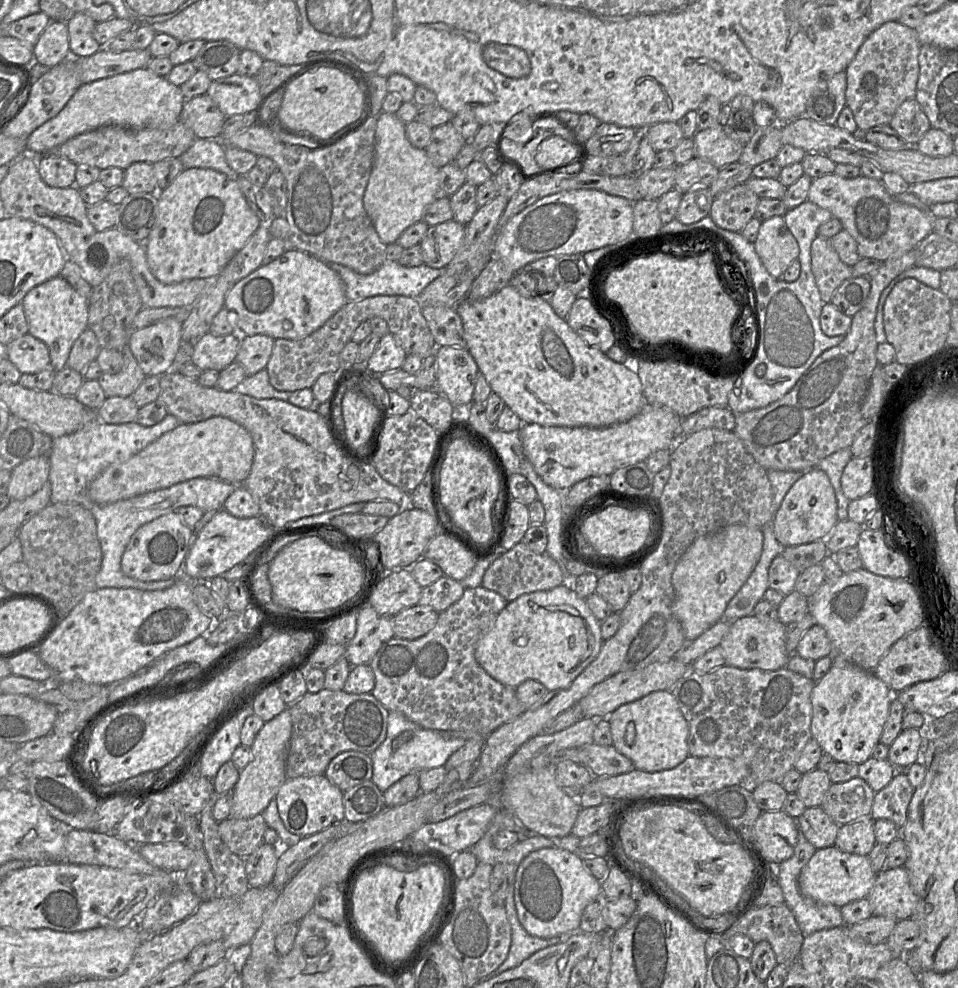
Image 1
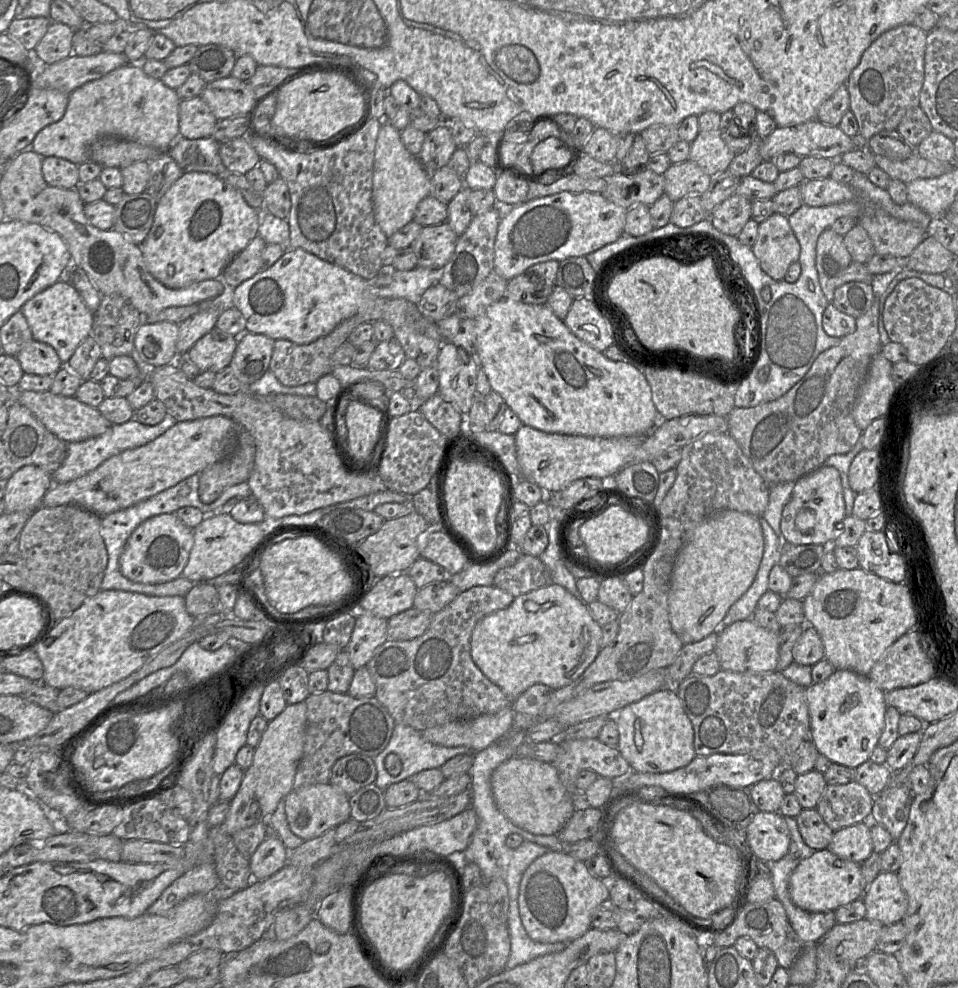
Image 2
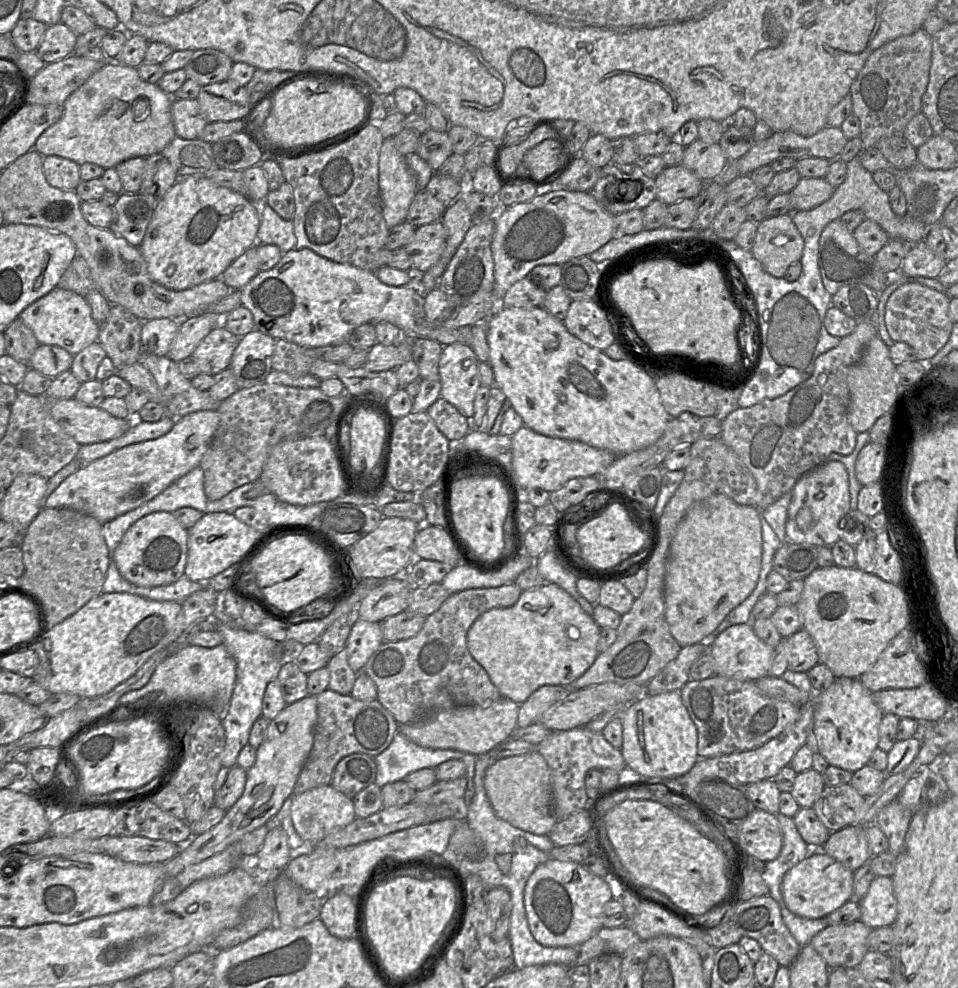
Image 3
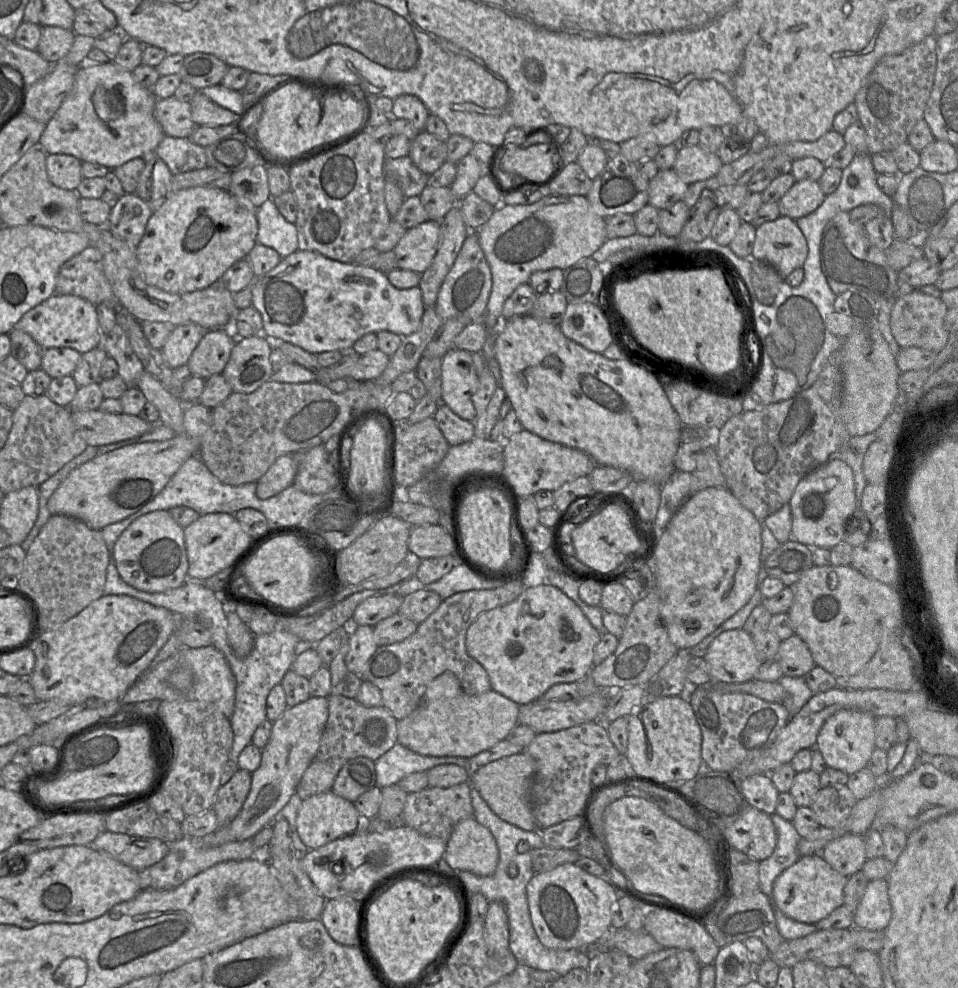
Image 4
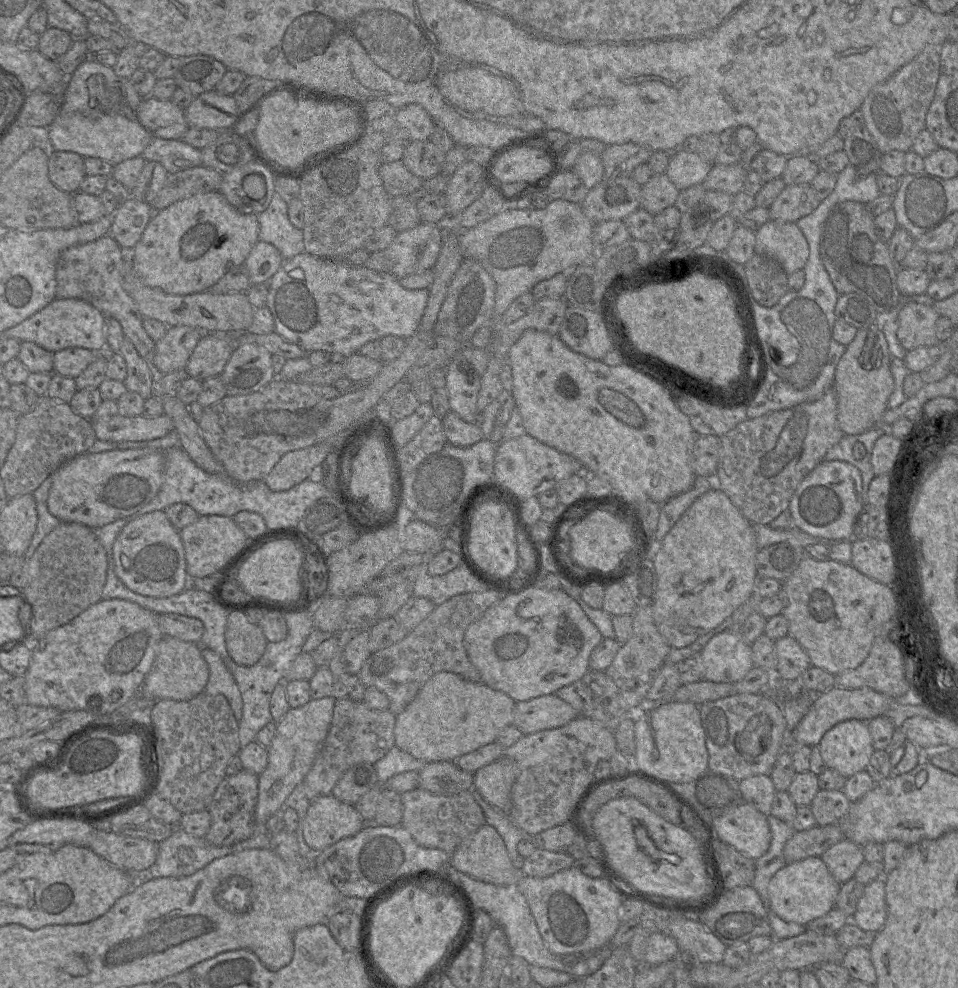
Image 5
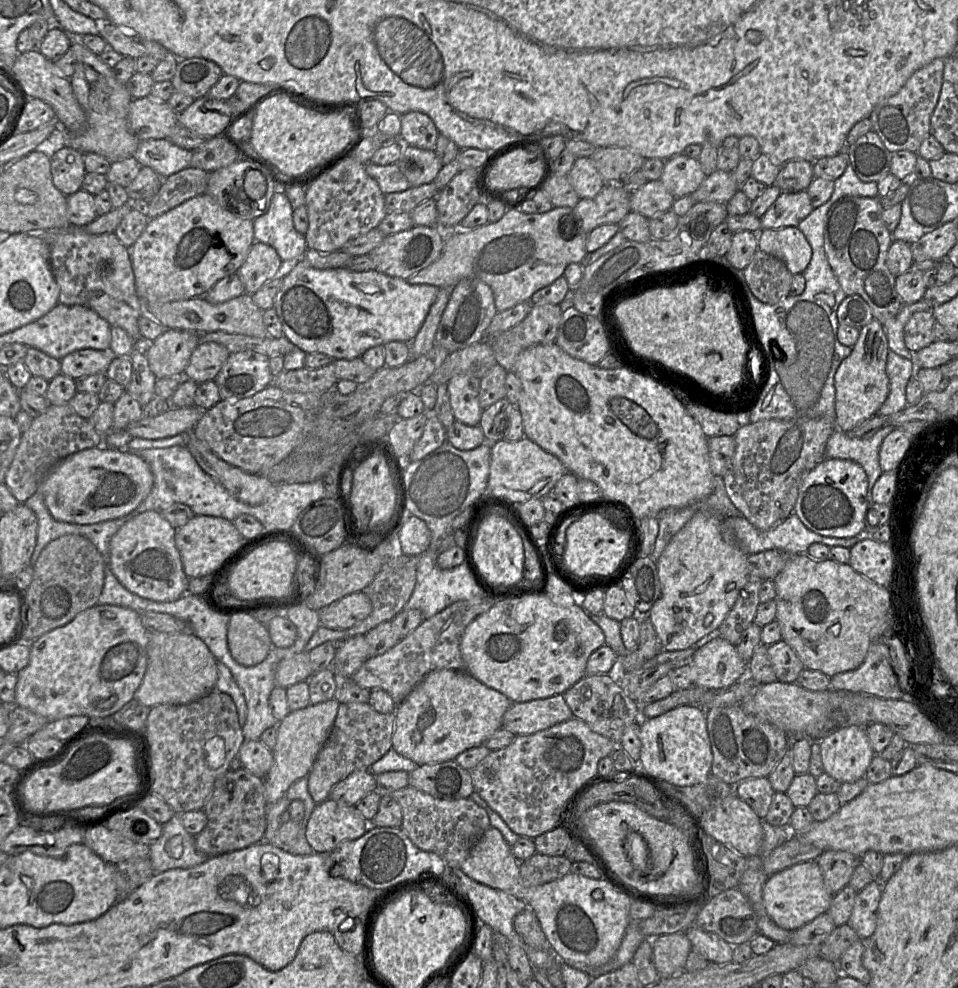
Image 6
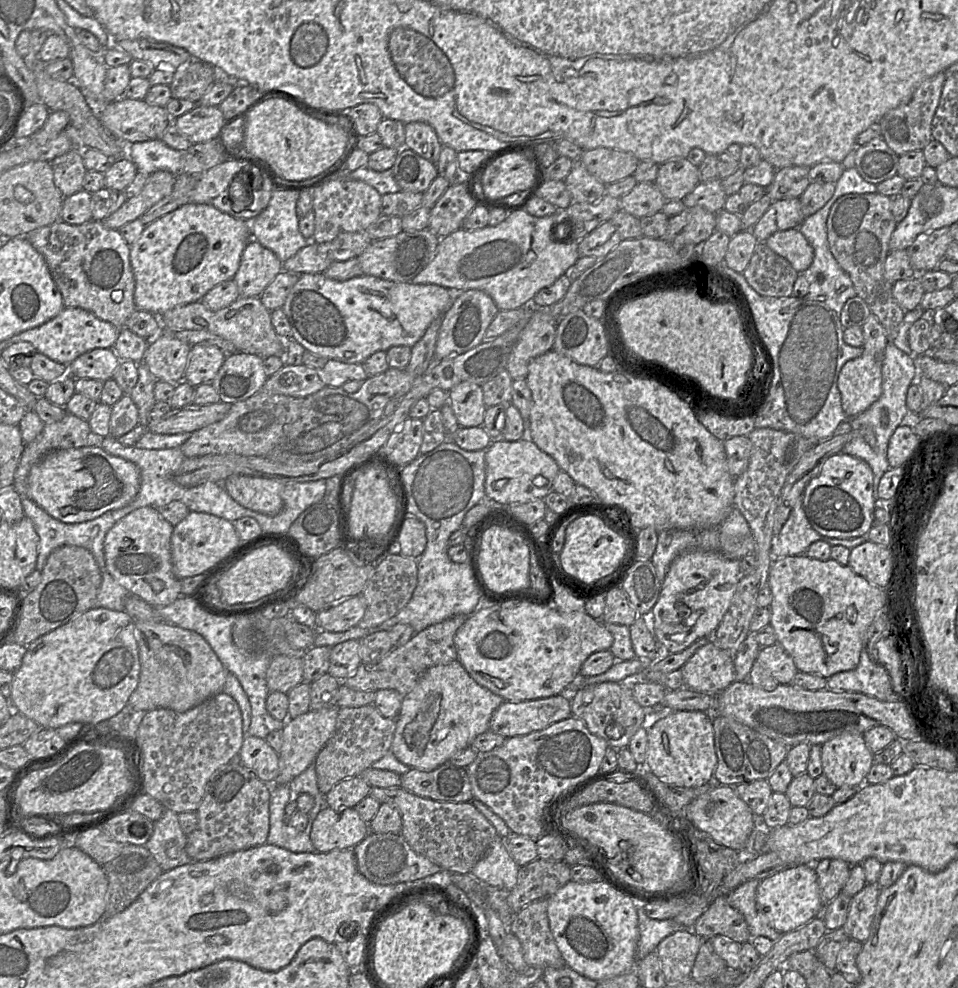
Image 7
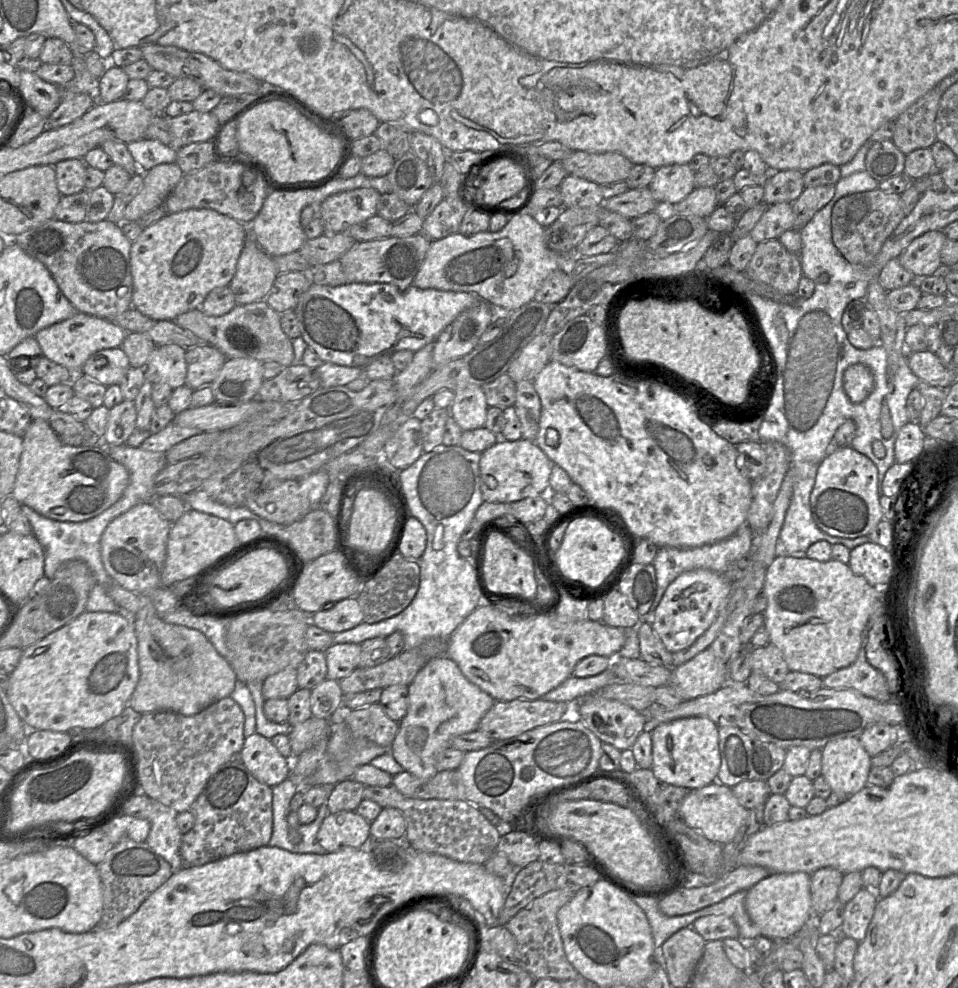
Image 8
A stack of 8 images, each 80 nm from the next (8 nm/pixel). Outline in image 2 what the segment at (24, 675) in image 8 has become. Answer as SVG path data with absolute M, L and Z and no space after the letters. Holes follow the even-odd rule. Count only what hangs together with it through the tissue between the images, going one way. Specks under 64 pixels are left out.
M100 590L70 616L58 620L34 649L44 668L42 683L57 689L71 686L96 692L137 671L194 624L182 596Z

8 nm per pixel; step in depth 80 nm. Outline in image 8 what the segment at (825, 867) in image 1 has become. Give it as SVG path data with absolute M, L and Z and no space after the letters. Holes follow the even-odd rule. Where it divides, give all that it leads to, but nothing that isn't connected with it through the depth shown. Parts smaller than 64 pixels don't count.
M805 872L769 874L747 891L745 909L761 936L785 941L816 921L812 914L810 875Z

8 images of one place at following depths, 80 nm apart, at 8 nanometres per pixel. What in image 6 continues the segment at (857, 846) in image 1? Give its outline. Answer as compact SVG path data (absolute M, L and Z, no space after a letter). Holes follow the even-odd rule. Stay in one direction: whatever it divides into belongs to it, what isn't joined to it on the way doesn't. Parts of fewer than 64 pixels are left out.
M825 850L816 861L821 869L825 886L835 895L848 885L860 857L846 851Z

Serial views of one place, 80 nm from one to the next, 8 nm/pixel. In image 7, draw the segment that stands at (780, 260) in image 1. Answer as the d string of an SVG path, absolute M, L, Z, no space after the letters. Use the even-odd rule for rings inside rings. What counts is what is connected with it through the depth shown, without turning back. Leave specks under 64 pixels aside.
M798 228L778 231L767 238L765 243L785 258L798 273L803 273L813 262L814 250Z

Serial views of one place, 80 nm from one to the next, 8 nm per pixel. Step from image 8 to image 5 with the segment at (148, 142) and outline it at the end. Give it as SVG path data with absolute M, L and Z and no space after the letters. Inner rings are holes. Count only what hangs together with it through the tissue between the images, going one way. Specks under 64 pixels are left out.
M153 138L142 153L146 161L159 162L169 174L202 165L201 149L182 139Z

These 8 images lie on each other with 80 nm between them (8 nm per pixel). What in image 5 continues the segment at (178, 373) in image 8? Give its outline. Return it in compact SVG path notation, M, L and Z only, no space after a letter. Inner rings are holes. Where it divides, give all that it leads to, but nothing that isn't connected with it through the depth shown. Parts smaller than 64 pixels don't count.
M170 326L165 335L155 342L153 369L164 375L184 369L203 336L203 332L190 326Z

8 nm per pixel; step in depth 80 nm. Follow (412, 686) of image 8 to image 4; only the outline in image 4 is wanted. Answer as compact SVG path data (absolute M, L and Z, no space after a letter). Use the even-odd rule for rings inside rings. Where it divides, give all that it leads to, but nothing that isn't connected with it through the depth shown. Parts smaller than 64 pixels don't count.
M445 671L429 683L419 706L410 715L397 721L397 741L421 755L461 756L469 759L506 739L518 724L519 707L517 703L492 689L470 696L463 691L456 675Z

